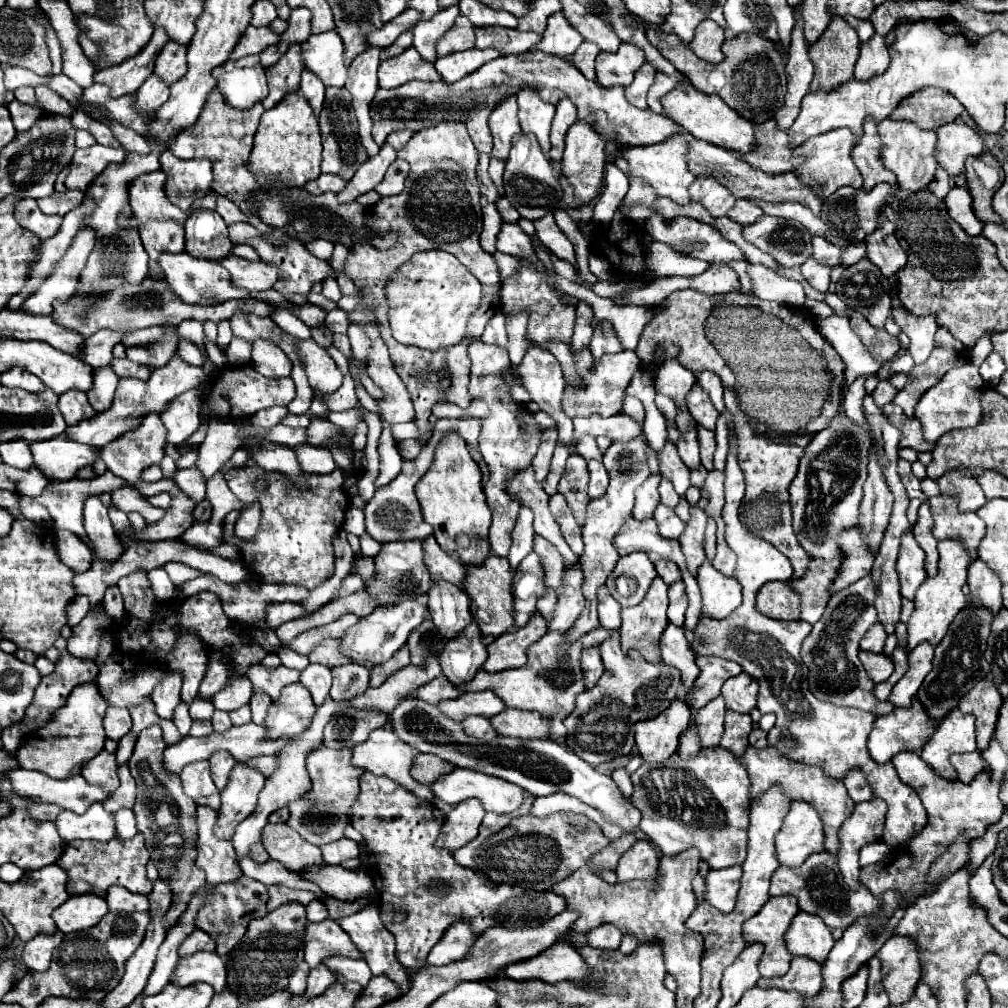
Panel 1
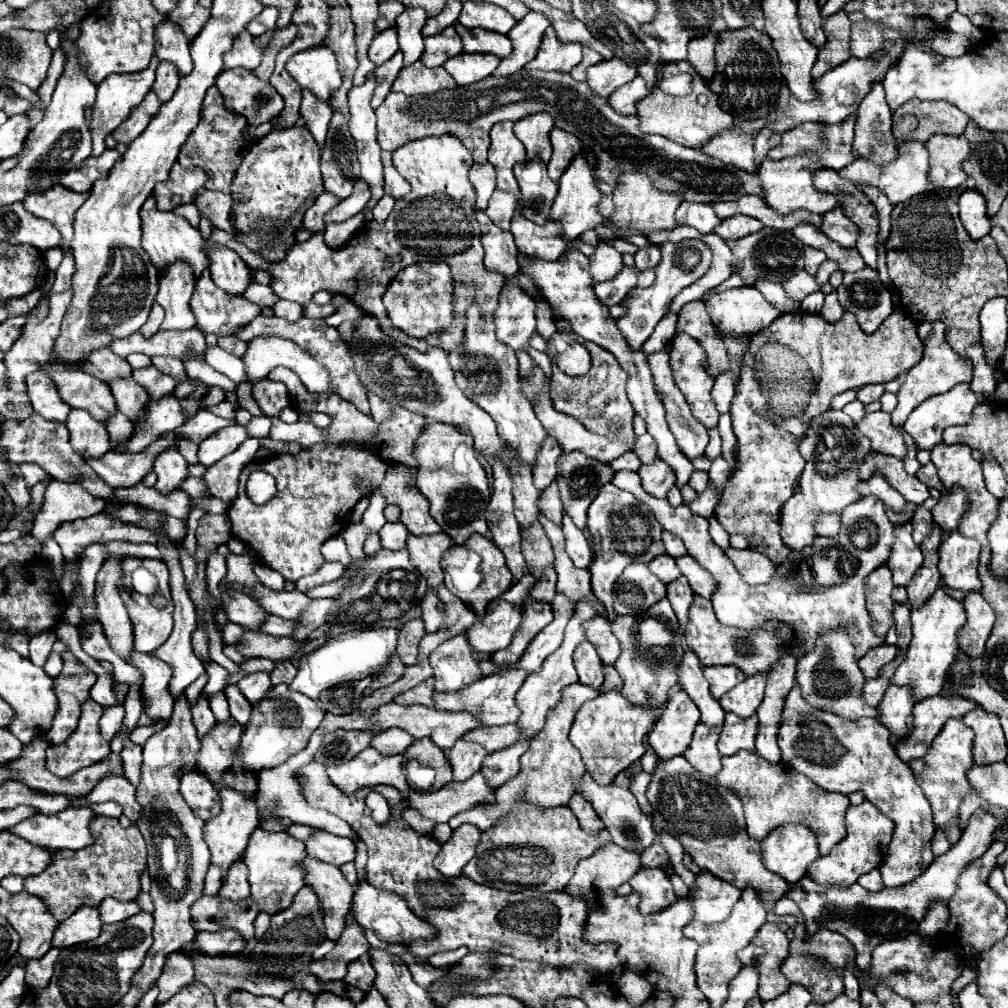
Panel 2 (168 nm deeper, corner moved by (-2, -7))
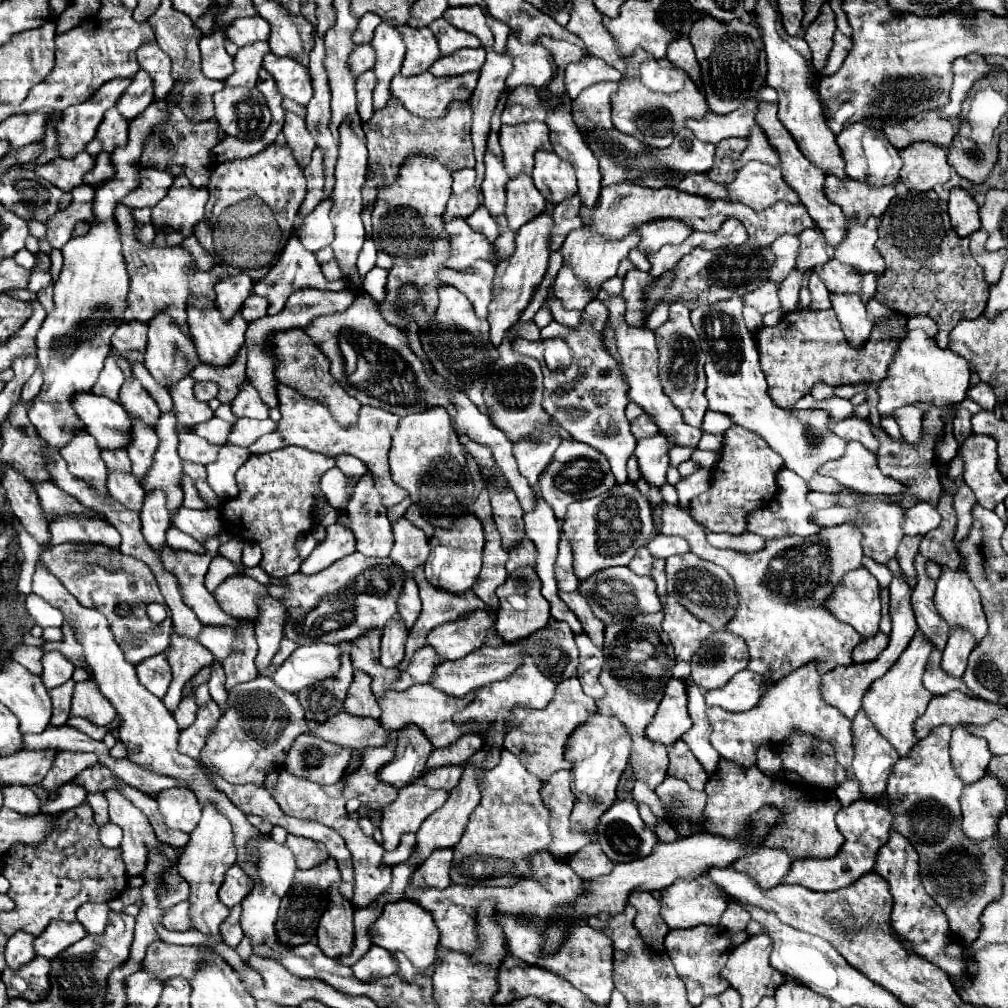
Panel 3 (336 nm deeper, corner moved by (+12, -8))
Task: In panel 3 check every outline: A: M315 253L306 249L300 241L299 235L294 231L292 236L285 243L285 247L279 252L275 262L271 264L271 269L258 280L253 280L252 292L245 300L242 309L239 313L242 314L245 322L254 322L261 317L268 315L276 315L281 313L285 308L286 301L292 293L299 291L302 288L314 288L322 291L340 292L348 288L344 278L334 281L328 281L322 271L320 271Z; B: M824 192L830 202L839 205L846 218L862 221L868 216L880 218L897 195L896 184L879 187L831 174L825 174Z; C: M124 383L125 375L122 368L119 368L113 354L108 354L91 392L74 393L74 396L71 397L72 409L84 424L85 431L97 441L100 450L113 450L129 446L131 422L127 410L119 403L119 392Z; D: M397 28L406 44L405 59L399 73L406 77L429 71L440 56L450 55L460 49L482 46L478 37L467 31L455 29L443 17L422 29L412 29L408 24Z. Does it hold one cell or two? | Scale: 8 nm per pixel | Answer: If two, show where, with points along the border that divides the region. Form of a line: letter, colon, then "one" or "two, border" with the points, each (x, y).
A: two, border (253, 293), (262, 296), (266, 300), (267, 313)
B: one
C: two, border (91, 392), (103, 394), (118, 402)
D: two, border (429, 27), (436, 37), (441, 55)

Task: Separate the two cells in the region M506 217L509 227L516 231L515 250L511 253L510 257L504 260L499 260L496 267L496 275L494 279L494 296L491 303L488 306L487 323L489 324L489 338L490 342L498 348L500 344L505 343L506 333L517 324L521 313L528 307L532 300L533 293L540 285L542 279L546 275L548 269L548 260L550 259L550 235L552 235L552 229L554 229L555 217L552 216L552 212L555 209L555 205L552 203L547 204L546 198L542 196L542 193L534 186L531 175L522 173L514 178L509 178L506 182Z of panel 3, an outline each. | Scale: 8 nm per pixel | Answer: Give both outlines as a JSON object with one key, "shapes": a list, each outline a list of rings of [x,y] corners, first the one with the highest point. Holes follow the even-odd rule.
{"shapes":[[[[522,173],[506,182],[506,217],[509,227],[518,232],[525,223],[546,210],[547,201],[534,186],[531,175]]],[[[547,204],[543,213],[539,213],[525,223],[516,234],[514,253],[495,264],[494,296],[488,306],[487,323],[489,324],[490,342],[497,348],[500,344],[505,343],[506,333],[517,324],[521,313],[528,307],[533,293],[546,275],[551,255],[550,235],[552,235],[555,224],[555,217],[552,216],[554,209],[555,205]]]]}

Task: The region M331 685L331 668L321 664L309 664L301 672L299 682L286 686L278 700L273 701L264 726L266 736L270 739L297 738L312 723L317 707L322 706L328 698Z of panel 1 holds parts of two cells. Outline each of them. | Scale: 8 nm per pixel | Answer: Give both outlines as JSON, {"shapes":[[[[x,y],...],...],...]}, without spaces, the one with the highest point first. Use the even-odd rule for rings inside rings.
{"shapes":[[[[309,664],[301,672],[299,682],[308,688],[316,707],[320,707],[328,698],[331,689],[331,668],[321,664]]],[[[300,682],[291,683],[291,685],[282,689],[278,700],[273,701],[273,706],[266,717],[265,734],[270,739],[279,739],[281,737],[297,738],[312,723],[316,710],[316,704],[314,704],[308,688],[304,687]]]]}

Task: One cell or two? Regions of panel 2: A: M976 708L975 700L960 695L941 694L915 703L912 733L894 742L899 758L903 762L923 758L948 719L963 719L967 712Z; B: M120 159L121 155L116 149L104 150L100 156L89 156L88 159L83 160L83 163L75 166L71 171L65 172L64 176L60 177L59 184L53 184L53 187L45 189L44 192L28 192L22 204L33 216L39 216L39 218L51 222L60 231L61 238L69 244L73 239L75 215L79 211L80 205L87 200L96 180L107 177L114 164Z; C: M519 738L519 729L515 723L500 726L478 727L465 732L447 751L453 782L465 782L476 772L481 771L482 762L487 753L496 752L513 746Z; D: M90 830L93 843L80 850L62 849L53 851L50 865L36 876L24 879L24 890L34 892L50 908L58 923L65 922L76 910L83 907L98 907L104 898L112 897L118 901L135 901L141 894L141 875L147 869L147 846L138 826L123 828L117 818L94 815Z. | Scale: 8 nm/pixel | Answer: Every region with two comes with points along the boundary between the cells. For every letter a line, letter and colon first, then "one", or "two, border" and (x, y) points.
A: one
B: two, border (59, 183), (69, 190), (88, 193)
C: two, border (462, 739), (479, 744), (486, 753)
D: one

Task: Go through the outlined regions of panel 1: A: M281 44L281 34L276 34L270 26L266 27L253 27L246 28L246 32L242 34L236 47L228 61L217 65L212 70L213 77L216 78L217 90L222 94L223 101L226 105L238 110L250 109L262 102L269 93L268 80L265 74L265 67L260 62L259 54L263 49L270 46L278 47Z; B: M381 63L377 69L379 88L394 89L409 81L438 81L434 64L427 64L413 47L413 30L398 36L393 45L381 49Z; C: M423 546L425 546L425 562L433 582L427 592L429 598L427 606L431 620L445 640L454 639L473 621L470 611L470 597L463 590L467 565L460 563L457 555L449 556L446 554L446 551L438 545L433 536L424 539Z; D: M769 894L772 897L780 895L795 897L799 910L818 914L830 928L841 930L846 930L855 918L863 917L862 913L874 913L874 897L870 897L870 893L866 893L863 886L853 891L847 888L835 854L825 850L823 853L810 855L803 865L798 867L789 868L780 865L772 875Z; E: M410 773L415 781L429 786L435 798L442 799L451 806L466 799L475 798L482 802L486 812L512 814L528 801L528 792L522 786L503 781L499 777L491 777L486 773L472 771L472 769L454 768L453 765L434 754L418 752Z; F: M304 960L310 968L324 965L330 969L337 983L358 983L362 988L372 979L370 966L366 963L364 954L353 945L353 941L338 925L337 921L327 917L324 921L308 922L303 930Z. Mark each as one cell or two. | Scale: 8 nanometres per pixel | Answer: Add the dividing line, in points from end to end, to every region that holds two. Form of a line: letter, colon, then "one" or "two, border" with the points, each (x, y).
A: two, border (258, 54), (247, 54), (236, 59), (230, 58)
B: two, border (412, 46), (405, 48), (394, 56), (381, 60)
C: two, border (433, 583), (438, 580), (446, 580), (462, 589)
D: one
E: two, border (454, 770), (441, 776), (429, 786)
F: two, border (364, 960), (333, 955), (325, 958), (322, 963)

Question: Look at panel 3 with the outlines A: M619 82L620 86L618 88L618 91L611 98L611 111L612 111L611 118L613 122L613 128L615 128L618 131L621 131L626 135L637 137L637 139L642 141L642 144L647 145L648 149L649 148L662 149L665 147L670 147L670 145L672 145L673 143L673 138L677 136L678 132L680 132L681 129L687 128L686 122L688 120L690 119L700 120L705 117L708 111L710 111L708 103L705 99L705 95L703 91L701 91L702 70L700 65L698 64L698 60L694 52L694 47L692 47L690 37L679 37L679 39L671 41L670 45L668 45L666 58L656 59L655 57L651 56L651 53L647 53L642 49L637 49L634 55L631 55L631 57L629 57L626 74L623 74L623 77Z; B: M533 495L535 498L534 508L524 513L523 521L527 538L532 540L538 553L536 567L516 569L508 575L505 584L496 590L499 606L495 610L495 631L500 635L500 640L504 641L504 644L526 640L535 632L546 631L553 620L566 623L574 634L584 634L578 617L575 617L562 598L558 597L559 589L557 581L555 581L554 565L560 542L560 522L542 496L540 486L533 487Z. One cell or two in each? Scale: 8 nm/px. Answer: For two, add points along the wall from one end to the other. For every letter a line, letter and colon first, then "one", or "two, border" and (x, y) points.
A: two, border (666, 58), (681, 68), (700, 88)
B: two, border (535, 568), (534, 570), (540, 584), (540, 594), (549, 605), (551, 620)

